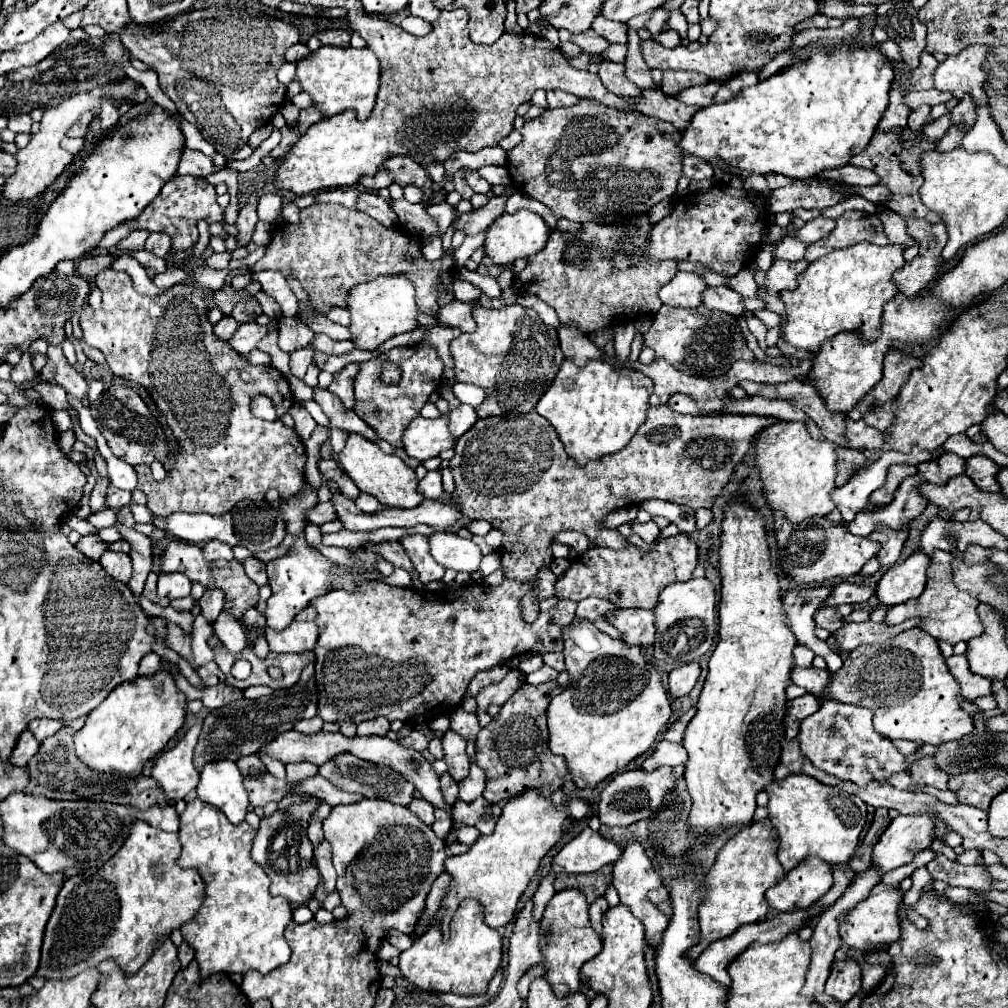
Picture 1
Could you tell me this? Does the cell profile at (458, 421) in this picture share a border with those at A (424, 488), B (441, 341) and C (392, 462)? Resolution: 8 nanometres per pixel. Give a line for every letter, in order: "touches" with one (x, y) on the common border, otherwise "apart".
A: apart
B: apart
C: apart

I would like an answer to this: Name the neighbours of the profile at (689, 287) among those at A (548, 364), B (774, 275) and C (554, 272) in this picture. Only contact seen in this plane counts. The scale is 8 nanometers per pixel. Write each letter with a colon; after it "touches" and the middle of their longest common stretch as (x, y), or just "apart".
A: apart
B: apart
C: touches (662, 286)

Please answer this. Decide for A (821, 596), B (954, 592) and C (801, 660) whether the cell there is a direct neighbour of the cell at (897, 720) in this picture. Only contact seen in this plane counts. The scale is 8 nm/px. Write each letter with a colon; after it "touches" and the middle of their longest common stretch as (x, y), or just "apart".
A: touches (838, 669)
B: touches (928, 633)
C: apart

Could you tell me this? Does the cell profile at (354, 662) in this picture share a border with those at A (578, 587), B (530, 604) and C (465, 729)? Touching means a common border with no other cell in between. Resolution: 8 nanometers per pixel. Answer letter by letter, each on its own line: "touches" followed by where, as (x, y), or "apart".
A: touches (569, 599)
B: touches (521, 607)
C: touches (454, 710)

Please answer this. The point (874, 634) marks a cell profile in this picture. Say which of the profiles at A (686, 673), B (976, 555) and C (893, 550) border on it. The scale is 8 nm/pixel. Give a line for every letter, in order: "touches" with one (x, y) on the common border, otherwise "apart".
A: apart
B: apart
C: apart

